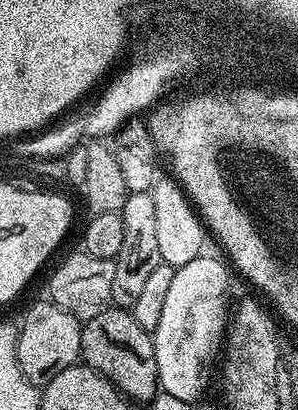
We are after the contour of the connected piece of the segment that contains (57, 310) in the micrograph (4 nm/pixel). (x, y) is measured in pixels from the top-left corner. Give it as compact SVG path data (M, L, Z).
M38 301L22 317L22 325L17 326L18 342L16 343L16 359L20 363L20 371L39 387L44 387L60 371L79 364L82 356L83 322L68 311L64 311L53 301Z

